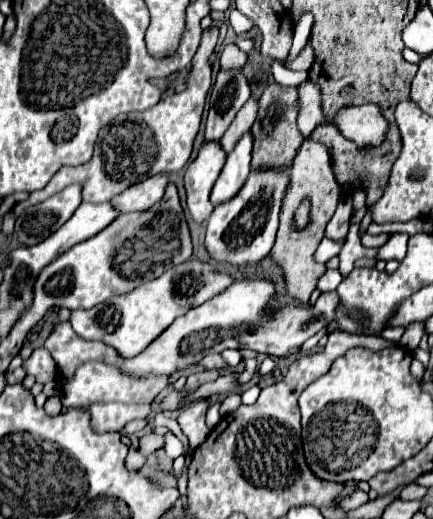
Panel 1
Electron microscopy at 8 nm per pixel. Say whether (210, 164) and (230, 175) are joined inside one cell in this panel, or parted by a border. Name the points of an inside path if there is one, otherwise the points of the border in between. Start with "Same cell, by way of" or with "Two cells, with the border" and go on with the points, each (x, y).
Two cells, with the border (214, 205), (210, 201), (210, 193), (225, 165), (226, 153)

